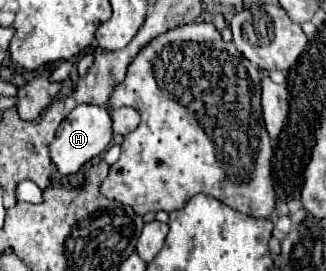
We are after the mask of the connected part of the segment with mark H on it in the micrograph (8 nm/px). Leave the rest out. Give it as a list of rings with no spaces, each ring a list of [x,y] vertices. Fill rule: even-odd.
[[[77,105],[67,119],[59,125],[57,133],[55,133],[55,141],[49,145],[49,155],[53,165],[57,167],[57,171],[63,177],[75,175],[79,173],[79,169],[91,161],[93,157],[97,157],[99,153],[103,153],[109,143],[111,143],[111,117],[109,111],[105,107],[97,107],[97,105]]]

